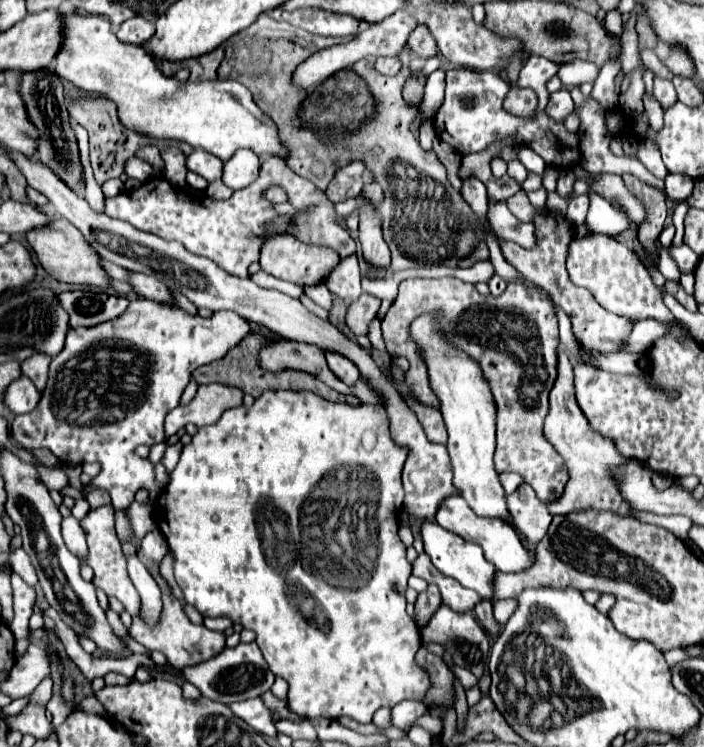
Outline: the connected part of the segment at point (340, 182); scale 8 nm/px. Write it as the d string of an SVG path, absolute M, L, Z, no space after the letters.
M352 161L352 163L344 165L344 169L340 167L334 173L334 179L330 181L330 185L326 189L326 197L332 203L340 203L350 197L358 197L358 193L362 191L362 185L364 185L364 179L362 179L364 169L366 167L362 161Z

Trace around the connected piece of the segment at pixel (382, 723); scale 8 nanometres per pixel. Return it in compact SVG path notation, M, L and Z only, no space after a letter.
M380 708L373 716L372 722L381 729L386 729L391 726L390 722L391 710L388 708Z

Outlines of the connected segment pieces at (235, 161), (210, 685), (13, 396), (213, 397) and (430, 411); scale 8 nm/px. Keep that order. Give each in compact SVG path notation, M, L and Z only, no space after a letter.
M238 149L226 161L222 181L226 187L238 191L238 189L254 183L258 179L258 171L260 171L260 159L250 149Z
M240 643L234 649L224 649L220 655L216 655L214 659L208 659L206 663L198 663L198 665L180 669L180 677L182 677L182 681L196 685L200 689L202 697L224 703L224 705L260 697L274 683L274 675L266 667L266 661L256 643Z
M24 375L10 383L10 387L4 393L4 403L14 415L30 413L38 405L38 401L40 393L36 391L34 383L30 383L30 379L24 379Z
M200 385L196 397L184 405L176 407L166 415L164 421L164 441L178 433L186 423L194 423L196 427L216 423L226 409L242 405L244 393L236 387L222 387L222 385Z
M404 399L410 403L410 409L416 413L426 437L432 441L432 443L446 443L446 427L444 427L444 421L442 421L442 415L438 409L434 407L426 407L426 405L420 405L416 403L414 399Z

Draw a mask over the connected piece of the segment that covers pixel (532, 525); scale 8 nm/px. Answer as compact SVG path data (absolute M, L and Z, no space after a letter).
M522 483L512 495L508 495L508 511L520 533L532 545L546 535L552 521L548 507L534 495L534 489L528 483Z

